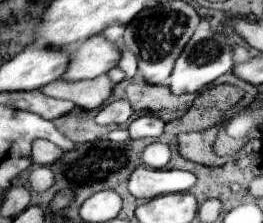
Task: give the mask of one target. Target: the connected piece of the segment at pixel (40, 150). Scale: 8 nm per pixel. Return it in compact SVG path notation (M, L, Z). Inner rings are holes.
M35 139L33 141L33 159L39 165L51 165L63 157L63 149L53 145L51 141L45 139Z

